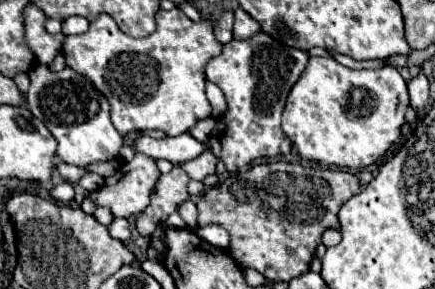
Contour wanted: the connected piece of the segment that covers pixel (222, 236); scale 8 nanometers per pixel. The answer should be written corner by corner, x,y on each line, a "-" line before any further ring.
211,223
211,225
205,225
205,227
197,229
197,235
203,241
207,241
207,243
219,247
219,249
227,249
229,247
229,233
217,223

